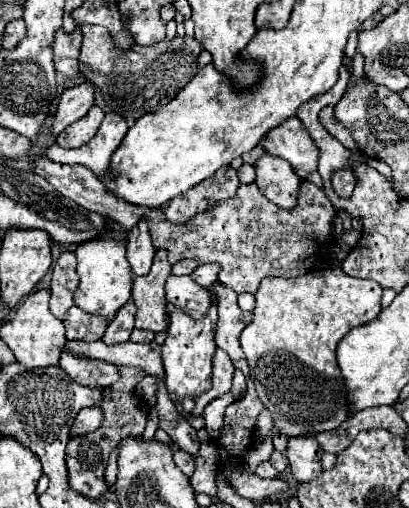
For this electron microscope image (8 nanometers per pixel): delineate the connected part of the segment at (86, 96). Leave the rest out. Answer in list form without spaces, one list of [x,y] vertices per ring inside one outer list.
[[[83,81],[71,89],[65,89],[61,95],[61,103],[59,109],[55,113],[55,121],[53,121],[53,135],[57,137],[67,125],[71,125],[73,121],[81,119],[87,115],[87,111],[93,107],[95,103],[95,87],[89,81]]]

